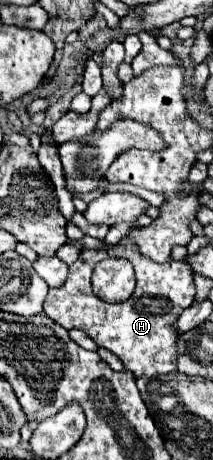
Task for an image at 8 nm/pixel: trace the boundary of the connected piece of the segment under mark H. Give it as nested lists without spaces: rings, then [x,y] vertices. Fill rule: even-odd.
[[[122,237],[122,245],[106,249],[82,249],[78,261],[70,265],[66,283],[58,289],[50,289],[44,301],[44,313],[64,329],[82,329],[98,347],[106,347],[118,355],[124,369],[134,377],[158,377],[176,371],[176,319],[180,317],[180,311],[194,303],[194,297],[194,273],[186,261],[170,259],[168,263],[152,263],[152,259],[144,259],[144,255],[132,247],[128,237]],[[108,257],[124,257],[136,271],[134,295],[118,305],[100,301],[92,293],[90,285],[94,265]]]

